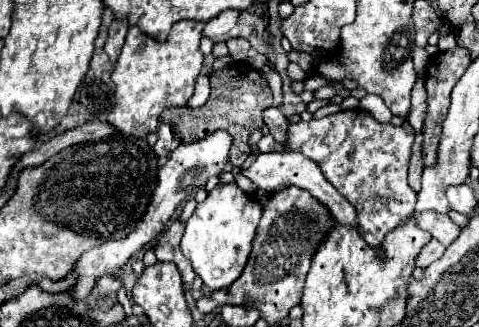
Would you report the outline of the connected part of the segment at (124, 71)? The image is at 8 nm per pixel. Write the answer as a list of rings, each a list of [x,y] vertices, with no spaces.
[[[193,21],[175,23],[165,43],[149,39],[137,31],[137,27],[129,29],[123,51],[111,73],[111,81],[115,83],[115,107],[107,115],[109,125],[123,135],[145,137],[157,131],[159,115],[165,109],[187,105],[203,63],[203,55],[199,51],[203,25],[205,23]]]

